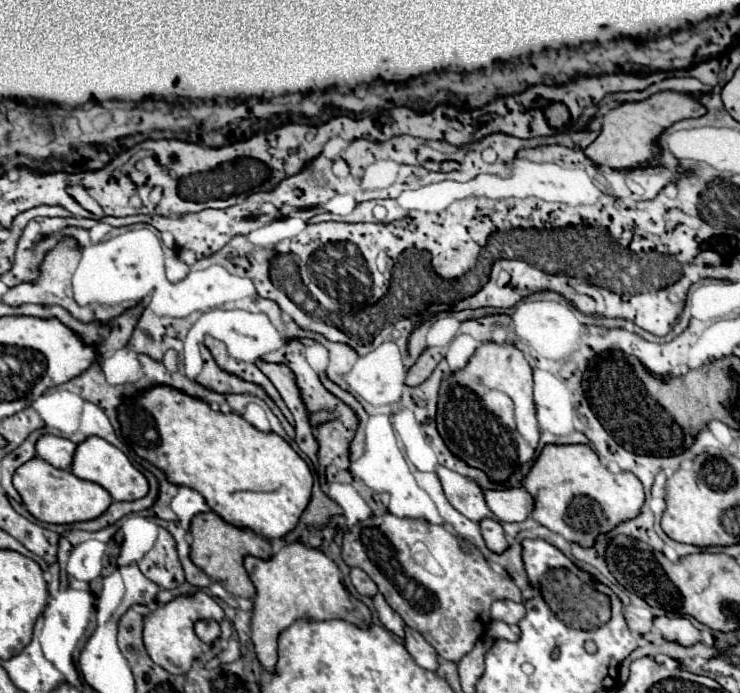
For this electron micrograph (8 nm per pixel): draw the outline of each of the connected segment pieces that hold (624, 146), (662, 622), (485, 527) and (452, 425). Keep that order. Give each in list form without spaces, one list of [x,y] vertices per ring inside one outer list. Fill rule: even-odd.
[[[658,92],[658,94],[650,96],[648,100],[620,104],[618,108],[612,108],[604,114],[602,132],[584,150],[584,154],[594,164],[608,166],[614,170],[630,170],[634,164],[644,164],[652,156],[658,156],[656,138],[664,128],[668,128],[670,124],[674,124],[682,118],[698,118],[704,112],[706,112],[706,108],[696,98],[682,94],[682,92]]]
[[[658,616],[654,618],[654,628],[668,640],[676,640],[684,646],[700,642],[698,628],[686,616]]]
[[[484,518],[480,520],[480,528],[482,528],[482,536],[486,540],[486,546],[492,550],[492,552],[504,552],[508,542],[504,538],[504,530],[500,526],[498,520],[492,520],[492,518]]]
[[[482,342],[462,370],[442,380],[436,422],[446,446],[458,458],[468,462],[470,466],[484,470],[494,482],[508,480],[508,476],[518,464],[524,464],[534,458],[540,438],[540,428],[532,404],[532,368],[526,362],[524,354],[512,344]]]

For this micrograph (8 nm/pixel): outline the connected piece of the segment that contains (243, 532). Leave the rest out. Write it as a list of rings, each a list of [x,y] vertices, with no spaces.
[[[204,512],[204,514],[196,514],[190,522],[190,536],[192,536],[192,544],[190,544],[190,560],[202,570],[206,572],[212,580],[218,580],[230,594],[234,596],[244,596],[244,598],[254,598],[256,596],[256,588],[248,576],[248,572],[244,570],[244,556],[252,554],[258,558],[270,558],[270,542],[256,534],[250,528],[238,528],[228,524],[226,520],[222,520],[216,512]]]

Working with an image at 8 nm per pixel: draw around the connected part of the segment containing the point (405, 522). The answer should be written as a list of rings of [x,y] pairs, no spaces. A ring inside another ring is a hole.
[[[382,514],[382,516],[370,516],[370,518],[366,518],[366,520],[362,520],[362,522],[358,522],[356,526],[352,526],[346,534],[344,534],[344,542],[342,542],[342,558],[344,558],[344,562],[350,566],[350,568],[354,568],[354,566],[358,566],[358,568],[362,568],[376,584],[378,584],[378,590],[384,594],[384,598],[386,598],[386,602],[402,616],[402,620],[410,626],[410,628],[414,628],[416,632],[420,632],[422,636],[424,636],[424,640],[428,642],[428,644],[432,644],[434,648],[436,648],[436,652],[442,656],[442,658],[446,658],[446,660],[452,660],[452,662],[460,662],[462,660],[462,656],[466,656],[472,648],[474,648],[474,644],[476,644],[476,640],[482,636],[482,632],[486,630],[486,626],[490,624],[490,604],[494,602],[494,600],[514,600],[514,602],[520,602],[522,600],[522,594],[520,594],[520,590],[518,590],[518,586],[514,584],[514,580],[508,576],[508,574],[498,574],[498,572],[494,572],[492,570],[492,566],[488,564],[488,560],[480,554],[480,552],[468,552],[462,544],[460,544],[460,538],[456,536],[456,534],[452,534],[452,532],[448,532],[442,524],[430,524],[430,522],[426,522],[426,520],[414,520],[414,518],[396,518],[394,514]],[[416,542],[422,542],[424,546],[426,546],[426,550],[428,550],[428,556],[432,558],[432,562],[434,564],[418,564],[416,560],[414,560],[414,556],[412,556],[412,544],[416,544]]]

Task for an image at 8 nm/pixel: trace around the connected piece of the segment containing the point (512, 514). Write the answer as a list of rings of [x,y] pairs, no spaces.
[[[522,486],[484,490],[484,500],[500,522],[522,522],[534,508],[534,498]]]

